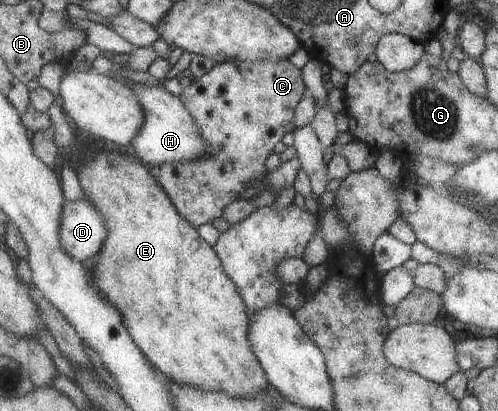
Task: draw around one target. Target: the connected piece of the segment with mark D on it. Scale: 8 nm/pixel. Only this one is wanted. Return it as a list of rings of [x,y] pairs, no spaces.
[[[83,197],[75,201],[65,201],[63,221],[61,221],[61,243],[73,259],[89,263],[91,257],[95,257],[103,249],[108,235],[109,228],[108,223],[105,223],[105,217],[89,199]]]

